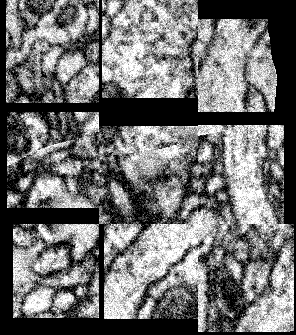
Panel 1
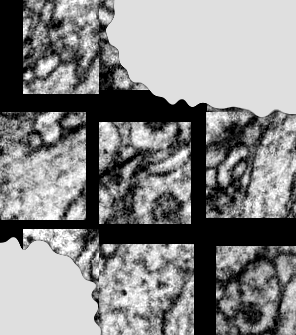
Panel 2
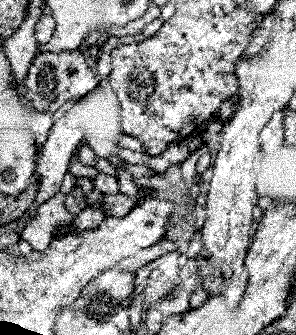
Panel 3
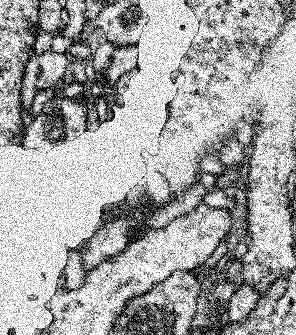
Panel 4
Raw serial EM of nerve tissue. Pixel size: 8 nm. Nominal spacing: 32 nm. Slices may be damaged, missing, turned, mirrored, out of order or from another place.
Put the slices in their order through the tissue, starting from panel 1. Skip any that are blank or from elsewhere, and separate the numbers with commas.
1, 4, 2, 3

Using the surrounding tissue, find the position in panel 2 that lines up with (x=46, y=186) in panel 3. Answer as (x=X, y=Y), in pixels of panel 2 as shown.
(x=289, y=324)

